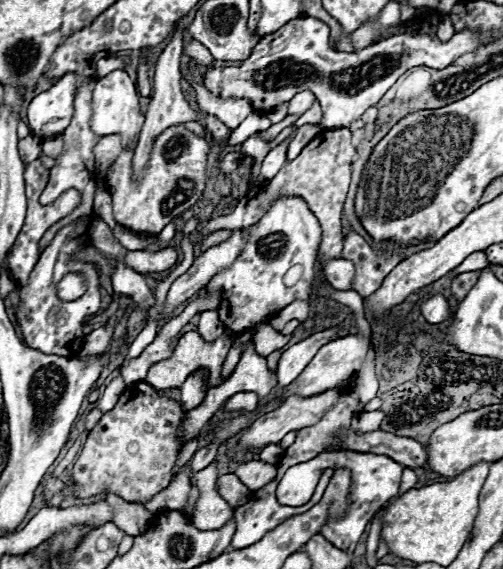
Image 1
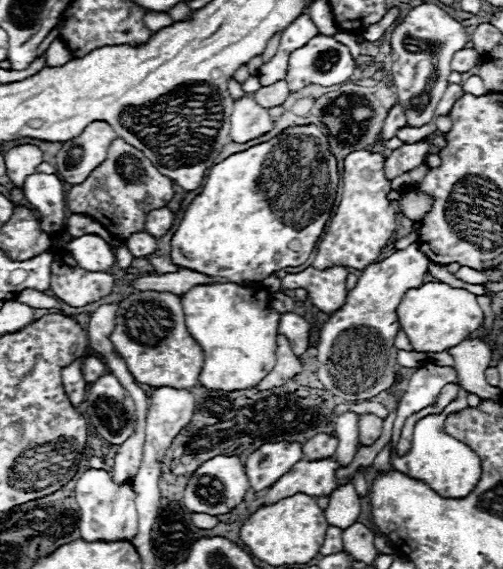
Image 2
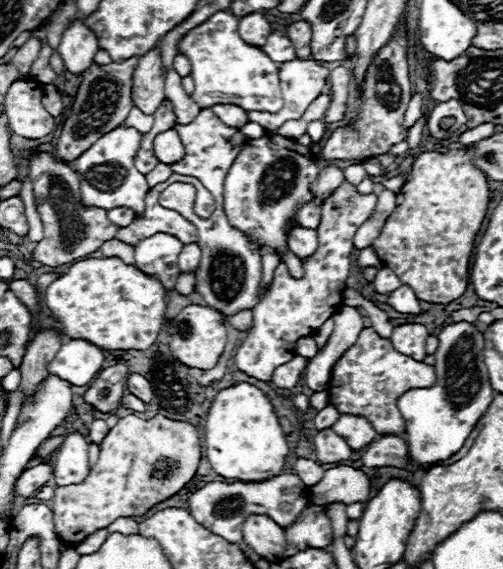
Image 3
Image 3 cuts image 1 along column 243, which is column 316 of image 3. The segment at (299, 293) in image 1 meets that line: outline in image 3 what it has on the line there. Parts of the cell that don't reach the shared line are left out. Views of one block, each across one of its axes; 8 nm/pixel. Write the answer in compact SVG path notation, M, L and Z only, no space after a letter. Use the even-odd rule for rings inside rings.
M342 182L332 196L328 196L322 204L322 222L318 230L318 250L312 258L304 262L304 278L290 278L286 264L278 264L274 270L274 282L266 294L260 294L260 302L252 308L254 326L242 340L242 346L236 352L234 364L240 372L268 382L278 366L290 362L294 358L294 346L298 338L312 336L338 308L342 302L344 282L350 270L350 254L352 240L356 230L372 218L376 210L376 194L360 196L354 186Z

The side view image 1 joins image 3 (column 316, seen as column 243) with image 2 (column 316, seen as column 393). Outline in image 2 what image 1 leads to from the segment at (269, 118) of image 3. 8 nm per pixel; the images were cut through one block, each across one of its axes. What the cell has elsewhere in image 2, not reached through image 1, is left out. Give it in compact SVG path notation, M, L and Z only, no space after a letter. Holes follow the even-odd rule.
M314 36L306 46L294 50L288 60L288 74L286 74L286 84L290 92L298 92L302 86L308 84L318 84L318 86L334 86L346 82L352 72L354 72L354 58L350 56L348 46L336 42L332 36Z

